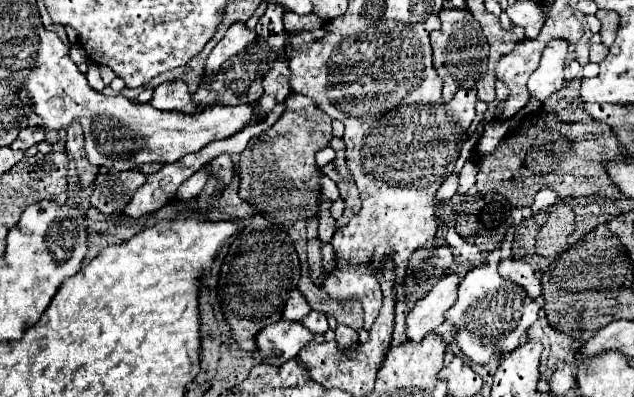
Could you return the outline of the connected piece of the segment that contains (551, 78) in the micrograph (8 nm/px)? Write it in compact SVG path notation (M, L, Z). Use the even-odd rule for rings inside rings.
M554 40L548 46L550 48L544 50L542 54L540 68L528 80L530 101L520 111L522 117L538 111L542 102L550 94L558 92L564 86L564 66L566 66L566 56L568 56L568 44L562 40Z

